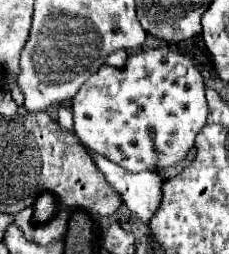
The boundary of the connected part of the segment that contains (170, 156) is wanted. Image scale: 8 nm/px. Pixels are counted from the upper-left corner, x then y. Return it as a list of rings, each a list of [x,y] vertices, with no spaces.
[[[169,48],[141,50],[127,56],[123,66],[103,66],[81,86],[73,98],[73,130],[81,142],[105,156],[107,160],[127,168],[129,172],[161,170],[165,166],[181,162],[191,150],[195,136],[205,126],[207,102],[205,102],[205,82],[199,66],[185,54]]]

